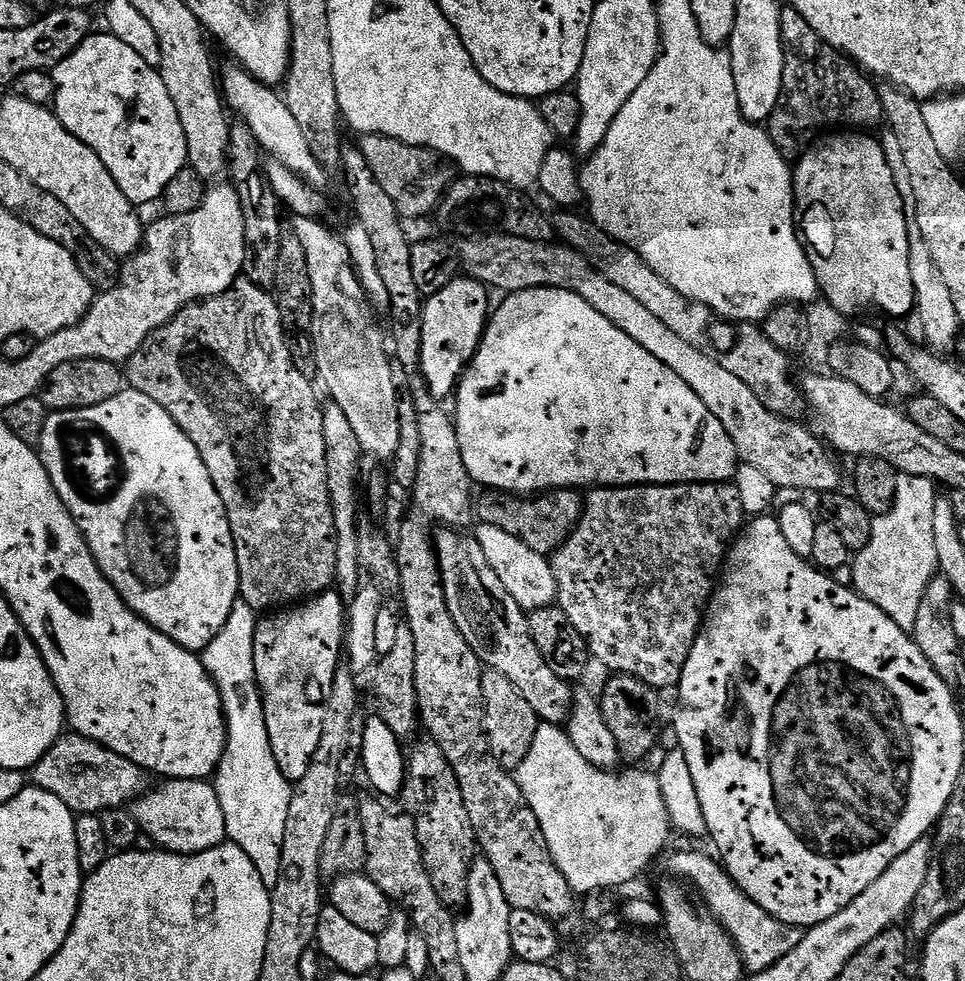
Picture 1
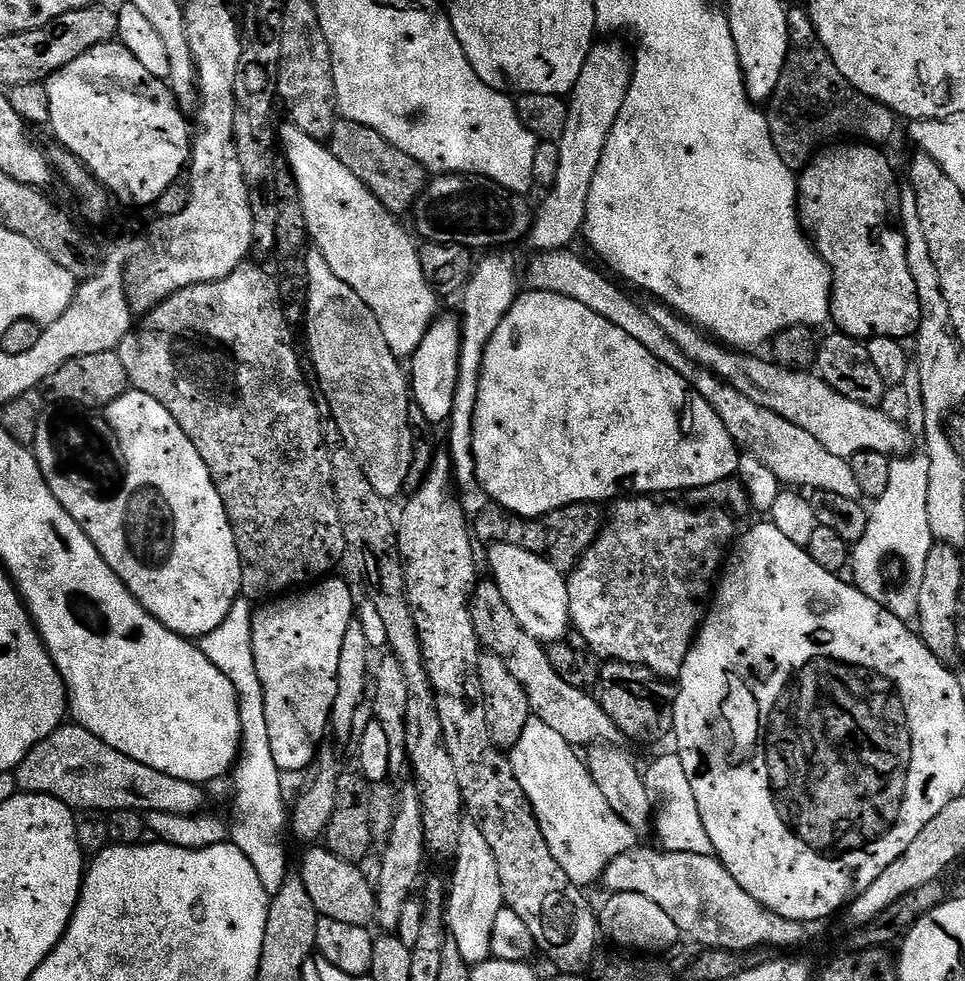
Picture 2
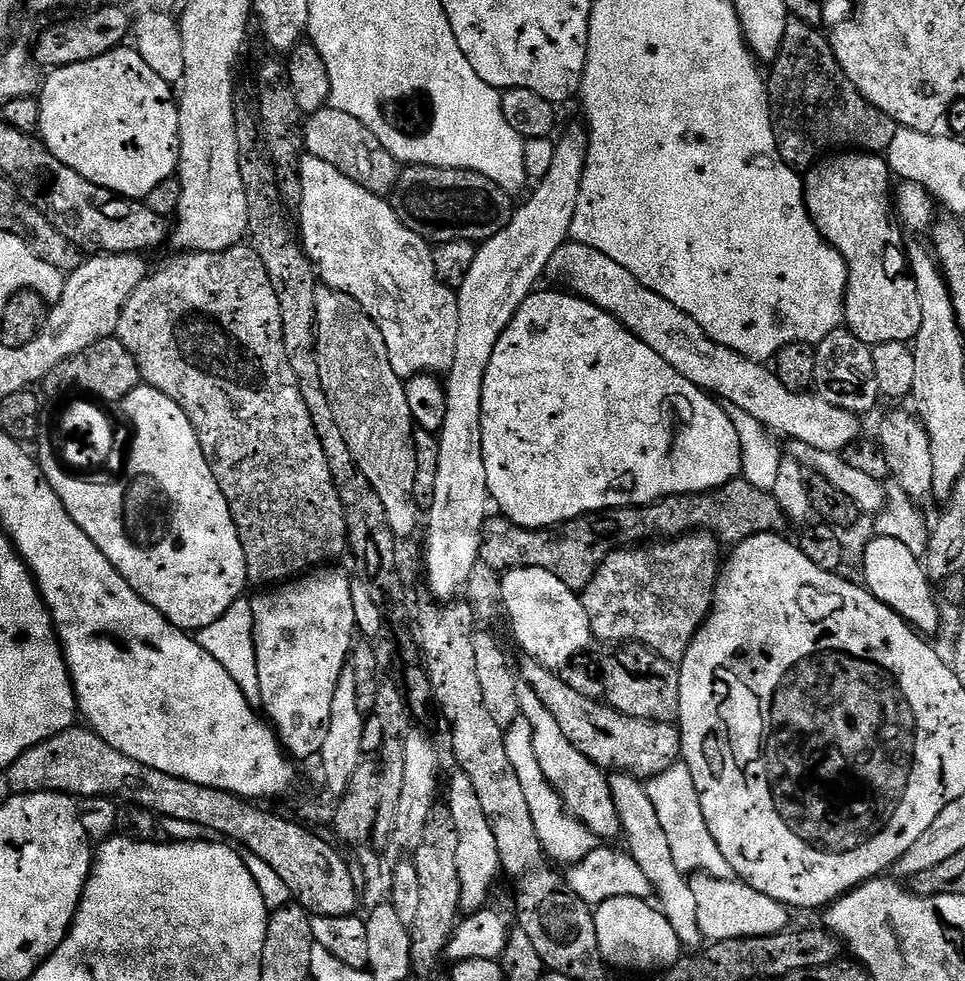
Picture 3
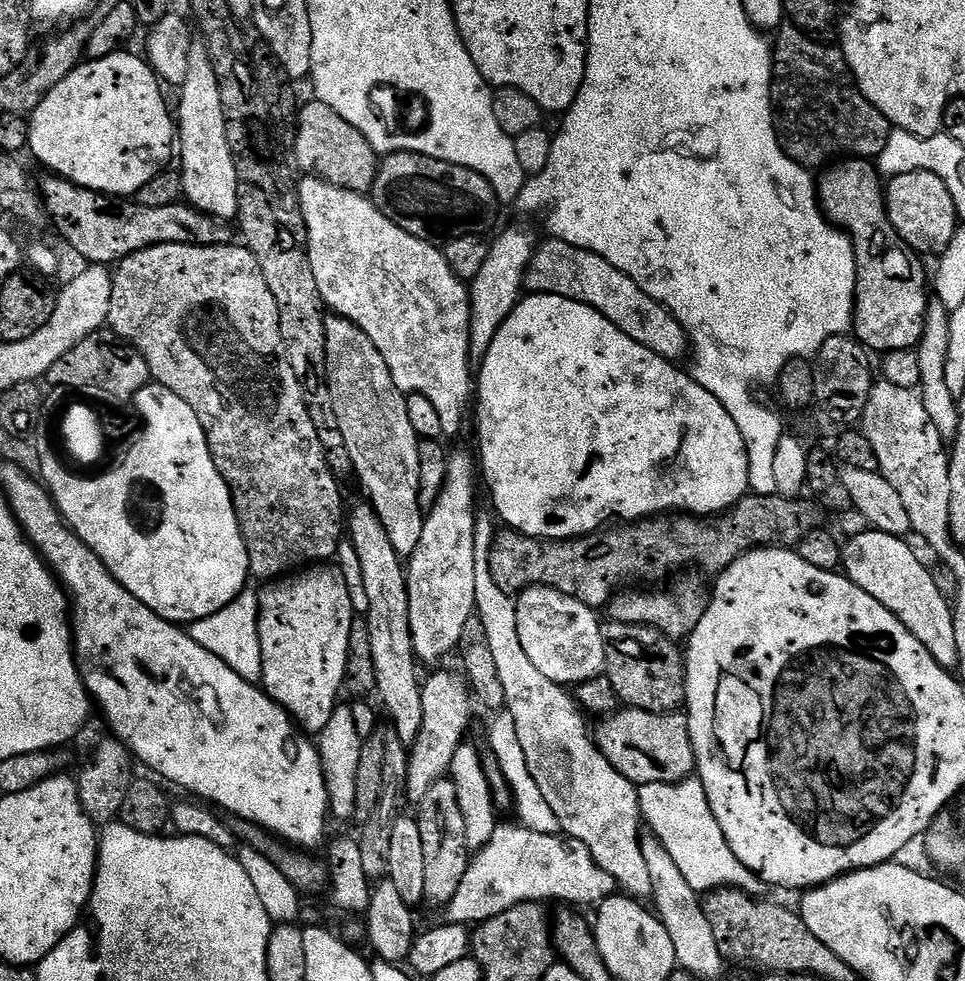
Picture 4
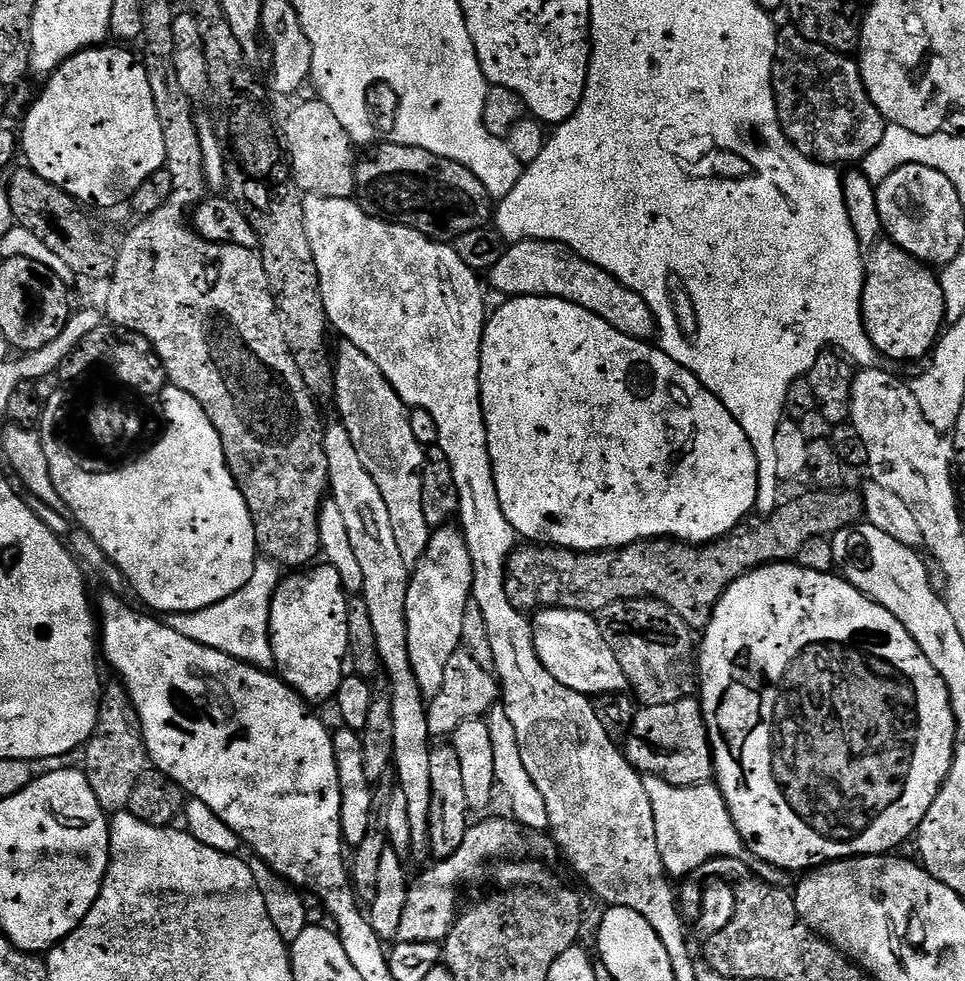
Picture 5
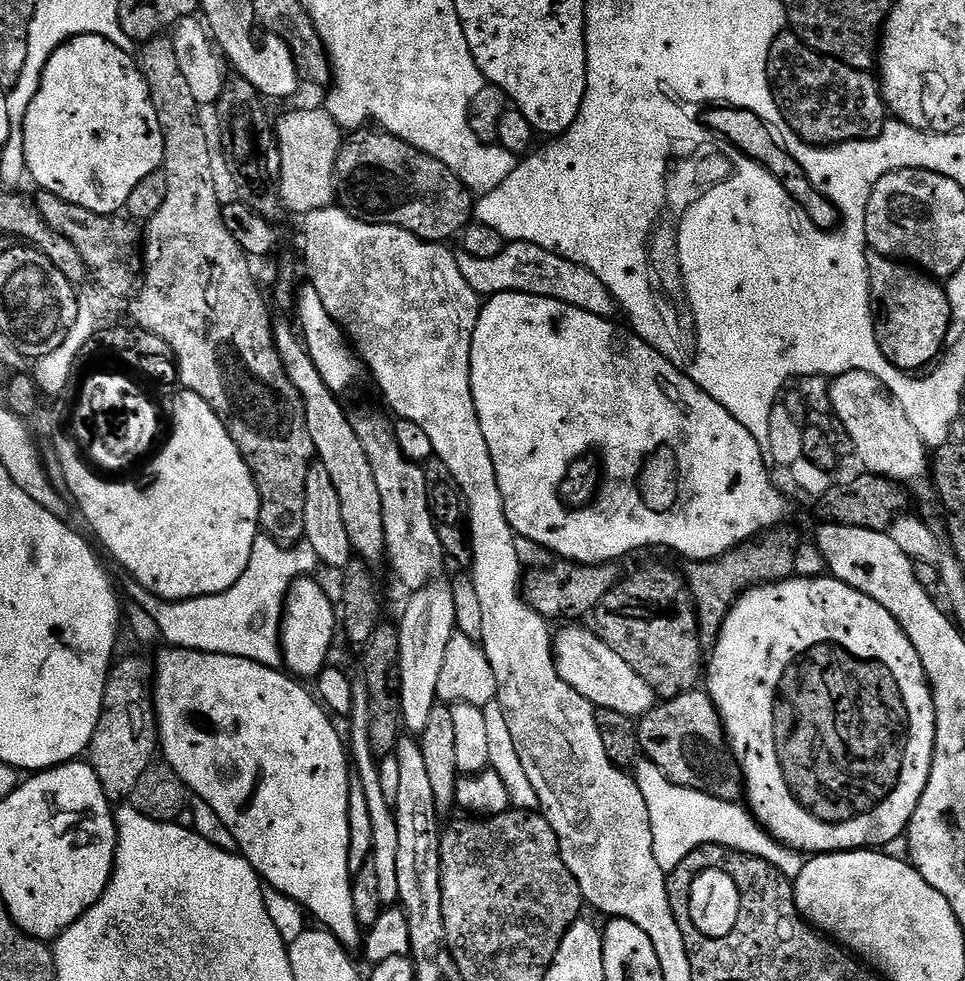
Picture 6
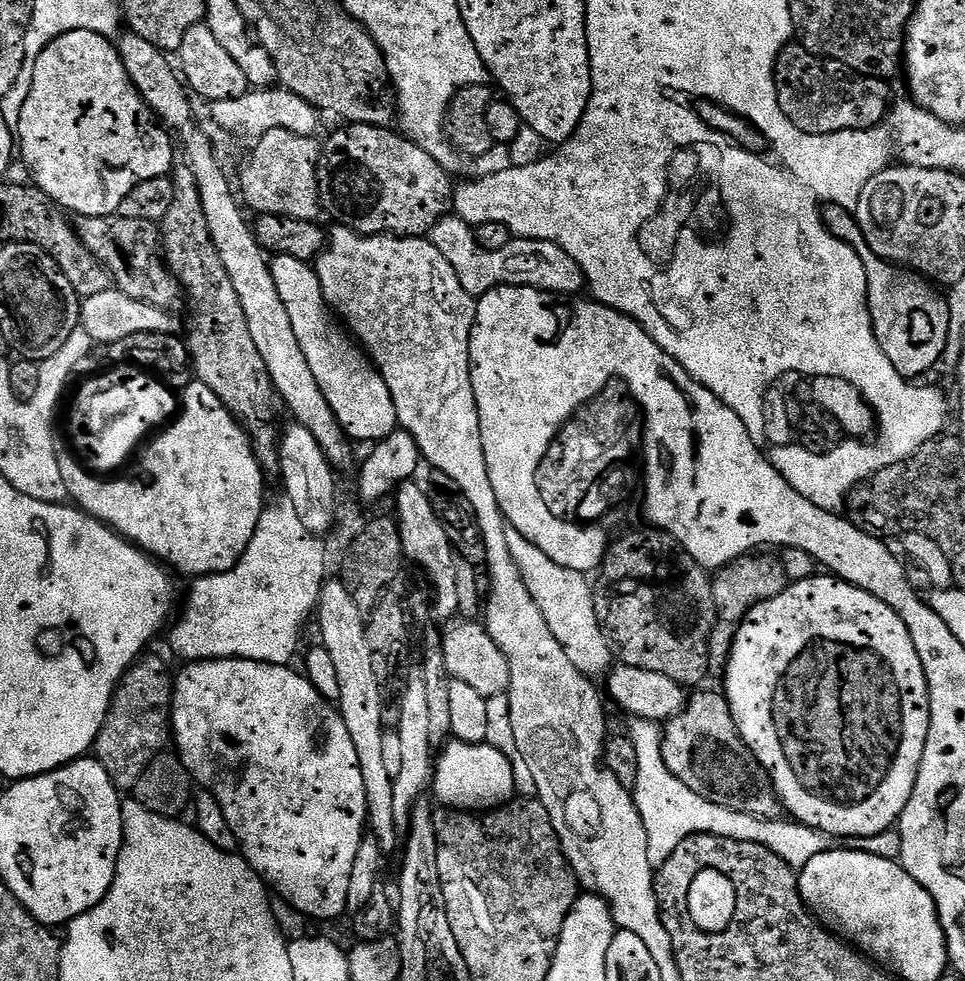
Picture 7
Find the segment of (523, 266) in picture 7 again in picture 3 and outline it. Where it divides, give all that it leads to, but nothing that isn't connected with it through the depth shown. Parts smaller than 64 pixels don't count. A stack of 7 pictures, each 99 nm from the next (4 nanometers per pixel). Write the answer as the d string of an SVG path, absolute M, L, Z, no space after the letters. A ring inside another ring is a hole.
M575 242L558 246L558 250L554 250L554 258L550 258L546 276L556 283L553 285L564 290L571 289L575 295L608 312L642 342L646 342L658 358L666 358L666 362L670 362L670 366L674 366L686 382L694 382L694 386L731 407L746 410L750 418L758 418L758 422L762 422L762 426L777 437L785 436L788 442L806 442L806 446L814 446L814 450L839 453L861 439L862 420L859 415L832 406L811 391L786 390L767 363L747 360L711 340L702 326L690 318L690 314L678 310L674 302L666 302L662 294L654 294L654 290L642 286L642 282L638 282L626 266L618 266L618 262L606 258L602 250Z

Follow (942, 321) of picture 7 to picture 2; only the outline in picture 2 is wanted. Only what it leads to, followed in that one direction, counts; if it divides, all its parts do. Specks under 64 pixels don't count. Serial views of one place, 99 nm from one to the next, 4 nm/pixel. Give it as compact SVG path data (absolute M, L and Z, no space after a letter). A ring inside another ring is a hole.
M840 142L835 146L828 146L819 154L812 157L808 167L798 176L798 211L800 214L800 227L810 237L821 258L825 260L828 267L832 270L832 310L830 313L831 323L841 333L852 337L859 342L867 342L874 338L890 338L901 342L915 337L920 329L920 299L918 290L914 286L914 274L910 274L910 266L906 258L907 242L904 240L902 225L898 219L900 214L900 184L896 180L896 172L892 169L892 164L883 156L879 147L873 146L867 142Z

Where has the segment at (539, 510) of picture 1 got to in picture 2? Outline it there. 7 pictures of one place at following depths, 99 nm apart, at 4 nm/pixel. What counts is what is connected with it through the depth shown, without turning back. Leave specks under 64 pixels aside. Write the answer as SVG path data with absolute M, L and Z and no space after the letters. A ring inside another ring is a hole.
M489 503L487 507L477 514L476 520L474 516L474 536L479 543L481 540L484 546L517 544L522 550L543 556L563 573L575 568L588 547L598 539L606 523L606 512L600 504L571 504L539 520L525 520L523 516L516 516L498 504Z

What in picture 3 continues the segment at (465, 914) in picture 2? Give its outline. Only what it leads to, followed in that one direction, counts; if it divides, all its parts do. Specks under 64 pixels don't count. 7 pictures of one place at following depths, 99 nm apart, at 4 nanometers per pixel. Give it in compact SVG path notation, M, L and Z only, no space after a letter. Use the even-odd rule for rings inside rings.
M453 771L452 781L448 784L446 803L454 818L454 826L458 830L458 882L460 883L459 902L463 913L471 914L480 911L487 905L487 898L492 883L501 873L498 858L498 844L494 842L494 832L486 814L482 814L482 805L478 803L478 794L474 794L474 782L466 773Z

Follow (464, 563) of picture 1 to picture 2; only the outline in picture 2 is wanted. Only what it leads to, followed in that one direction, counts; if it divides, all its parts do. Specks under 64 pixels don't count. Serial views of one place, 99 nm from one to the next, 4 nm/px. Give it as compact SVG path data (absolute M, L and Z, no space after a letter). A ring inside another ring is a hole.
M491 579L483 580L475 585L470 597L476 636L491 655L502 658L502 662L510 666L510 674L514 674L514 678L518 678L518 682L526 690L532 716L546 722L546 726L551 726L557 734L566 738L566 742L574 746L619 745L622 737L618 726L614 726L610 714L602 710L600 701L585 689L570 686L562 682L562 678L558 678L558 673L554 671L554 666L550 666L550 658L540 641L530 638L530 634L526 634L526 630L518 626L518 618L514 618L514 610L506 606L502 590L498 590Z

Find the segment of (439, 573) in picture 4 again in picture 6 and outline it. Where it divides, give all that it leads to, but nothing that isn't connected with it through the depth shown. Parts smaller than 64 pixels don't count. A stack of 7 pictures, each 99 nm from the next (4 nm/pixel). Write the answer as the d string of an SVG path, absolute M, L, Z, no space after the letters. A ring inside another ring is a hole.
M433 582L426 588L419 588L407 598L409 600L404 608L404 617L398 620L400 630L398 699L403 727L409 733L419 734L426 730L430 710L438 703L438 677L442 675L446 646L450 646L450 638L457 635L456 615L454 594L447 583Z

